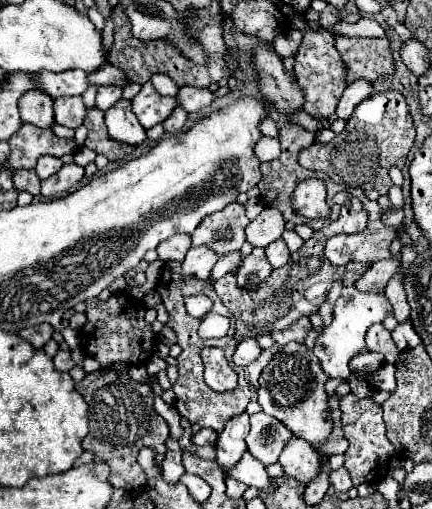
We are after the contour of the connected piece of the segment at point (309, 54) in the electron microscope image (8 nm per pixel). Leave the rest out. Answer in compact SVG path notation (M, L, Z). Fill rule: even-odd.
M307 31L303 43L295 55L295 73L299 87L305 95L304 111L311 116L323 116L327 120L334 112L345 91L345 61L335 49L335 35L331 31Z

